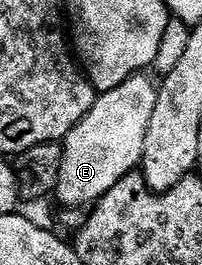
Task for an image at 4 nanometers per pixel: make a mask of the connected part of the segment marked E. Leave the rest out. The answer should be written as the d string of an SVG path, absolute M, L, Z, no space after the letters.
M148 76L127 78L125 82L118 84L118 88L100 94L94 108L90 108L90 112L86 112L84 119L64 137L62 168L58 172L58 184L54 195L55 201L61 202L61 207L91 207L99 198L106 196L106 192L110 192L110 188L114 188L118 180L122 180L140 166L146 144L146 128L150 128L150 116L154 116L158 89L155 81L152 83L150 79L144 77Z

